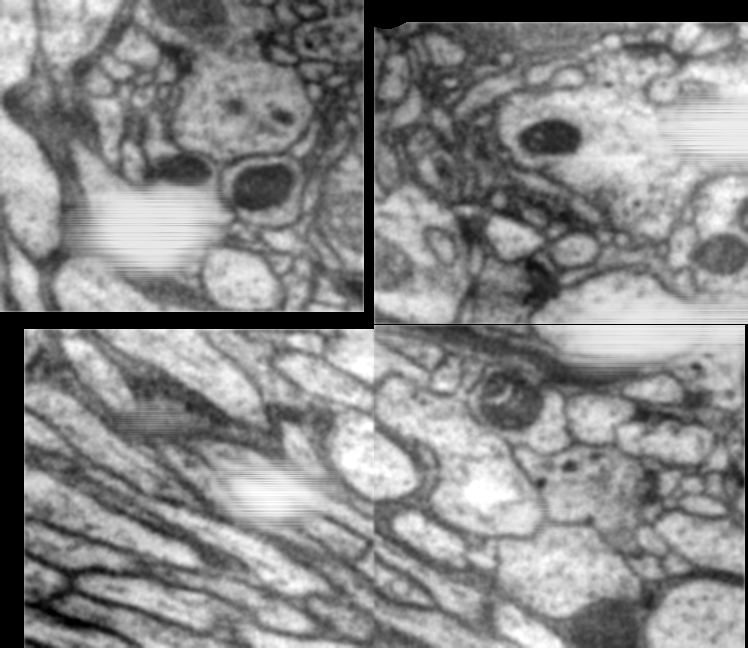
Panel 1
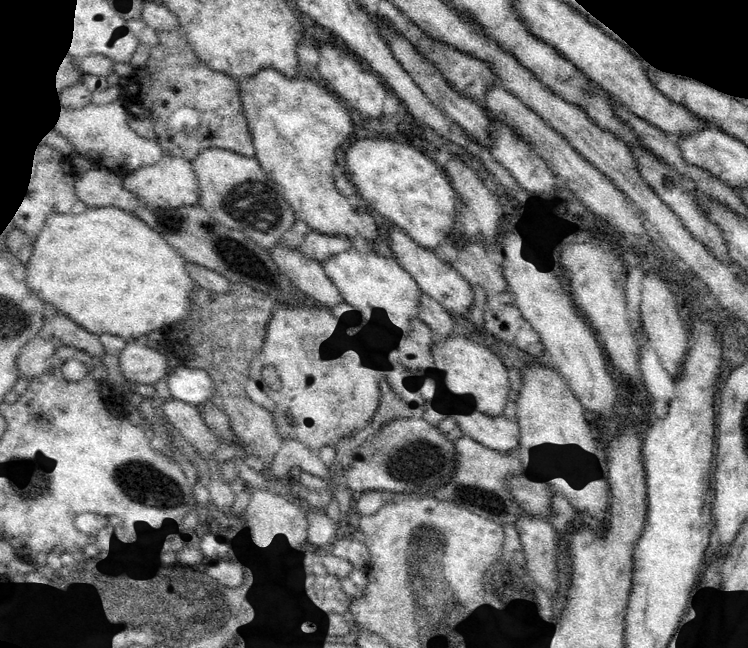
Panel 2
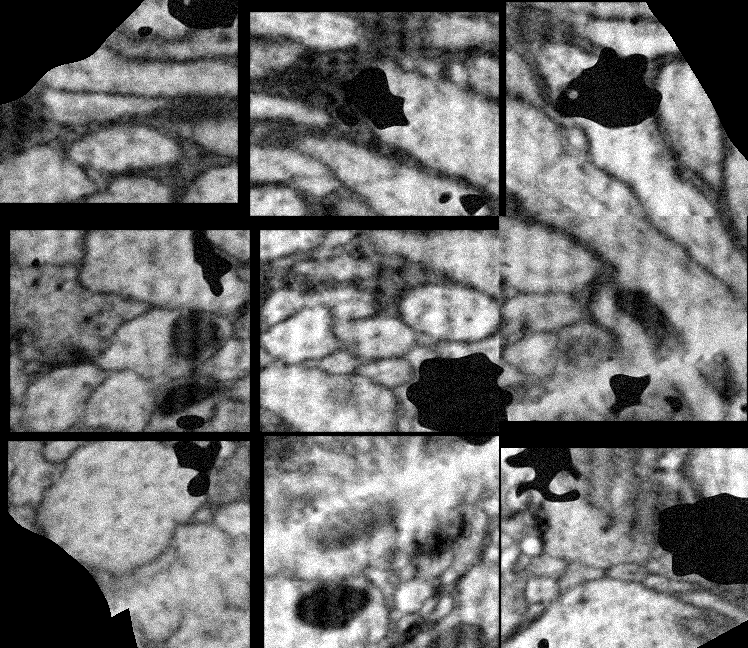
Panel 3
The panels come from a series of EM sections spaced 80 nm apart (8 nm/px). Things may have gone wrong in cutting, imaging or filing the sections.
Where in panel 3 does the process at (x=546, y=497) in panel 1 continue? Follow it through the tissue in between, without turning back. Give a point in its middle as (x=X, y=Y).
(x=59, y=322)

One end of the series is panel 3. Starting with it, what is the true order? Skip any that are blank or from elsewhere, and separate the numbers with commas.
3, 2, 1

